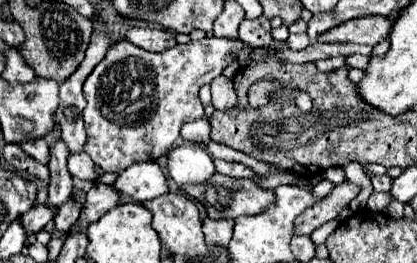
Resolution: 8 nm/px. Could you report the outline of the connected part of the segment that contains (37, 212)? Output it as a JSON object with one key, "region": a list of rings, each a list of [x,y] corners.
{"region":[[[36,205],[36,207],[32,207],[32,211],[24,213],[24,215],[20,217],[20,223],[22,223],[24,231],[26,231],[26,241],[28,241],[28,237],[30,237],[32,233],[42,231],[44,225],[54,219],[56,211],[58,211],[58,209],[48,209],[48,207],[44,207],[44,205]]]}

